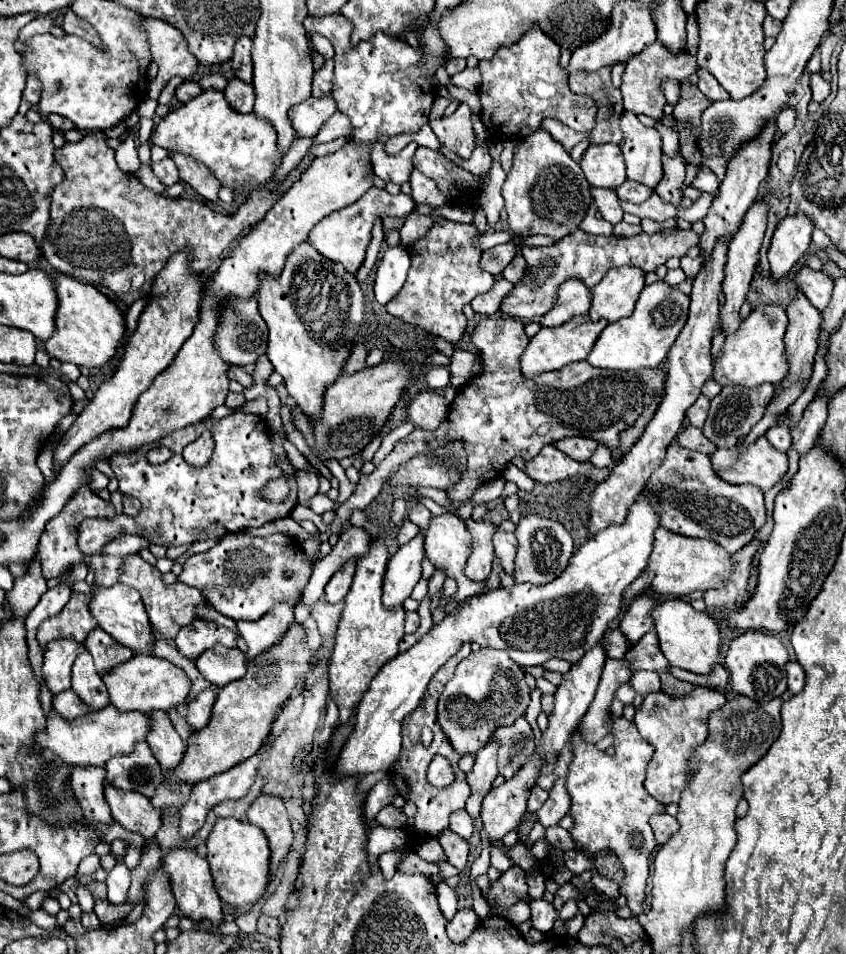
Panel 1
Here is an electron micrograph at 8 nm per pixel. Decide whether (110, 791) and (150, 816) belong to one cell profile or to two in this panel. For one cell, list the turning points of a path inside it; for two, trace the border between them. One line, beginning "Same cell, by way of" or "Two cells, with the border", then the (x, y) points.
Same cell, by way of (125, 806)

